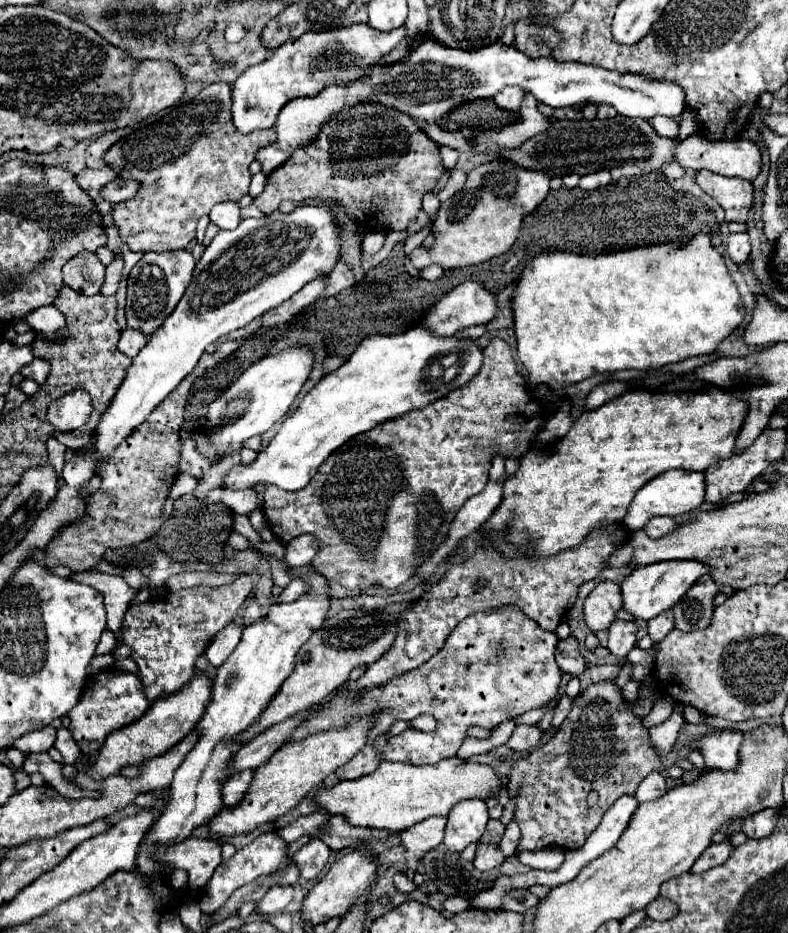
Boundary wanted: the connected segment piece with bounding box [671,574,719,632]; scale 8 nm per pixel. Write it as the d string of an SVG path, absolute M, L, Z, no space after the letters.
M709 574L699 578L689 592L671 608L675 612L675 628L683 632L699 630L709 626L713 616L713 598L717 594L717 586Z

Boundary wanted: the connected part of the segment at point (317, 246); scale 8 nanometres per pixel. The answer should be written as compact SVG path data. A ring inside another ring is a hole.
M299 206L291 214L275 210L259 220L241 220L235 230L219 230L197 262L181 302L133 358L117 398L101 416L95 428L99 458L109 456L135 426L145 422L149 412L191 374L209 344L279 306L313 278L329 274L337 264L339 246L337 220L323 206Z

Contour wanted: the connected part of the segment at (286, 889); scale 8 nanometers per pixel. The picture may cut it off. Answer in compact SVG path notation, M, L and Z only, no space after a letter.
M275 886L273 890L269 890L269 894L265 894L265 898L261 898L257 902L257 912L259 914L279 914L287 908L287 904L293 900L293 886Z

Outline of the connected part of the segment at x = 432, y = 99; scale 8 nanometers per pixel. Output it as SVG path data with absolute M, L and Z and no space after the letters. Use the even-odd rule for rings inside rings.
M427 38L411 54L407 54L407 58L395 64L375 64L375 68L371 66L369 70L369 74L355 82L331 84L319 90L315 96L303 96L287 102L273 126L277 140L255 154L255 160L261 164L261 172L269 176L273 170L285 164L295 150L309 146L329 118L367 102L395 108L403 114L409 114L413 120L423 122L439 122L459 104L477 98L493 98L505 86L519 86L551 108L609 104L623 116L641 116L645 120L655 116L677 118L685 106L685 90L673 80L645 78L643 74L631 72L621 74L581 62L559 62L555 58L533 60L503 42L493 42L481 50L457 50Z

